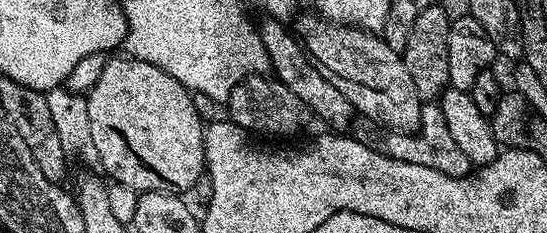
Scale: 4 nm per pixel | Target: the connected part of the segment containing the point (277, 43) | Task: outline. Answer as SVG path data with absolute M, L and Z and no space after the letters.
M270 16L262 20L263 23L258 23L257 33L267 53L270 73L287 86L289 92L293 92L293 96L297 96L297 100L301 100L301 104L305 104L314 117L316 114L317 117L324 118L331 125L328 127L332 131L346 131L346 126L351 122L351 114L353 115L351 101L341 96L341 92L337 92L337 88L333 88L333 84L329 84L329 80L321 76L318 66L307 57L300 39L288 27L287 31L282 21Z

